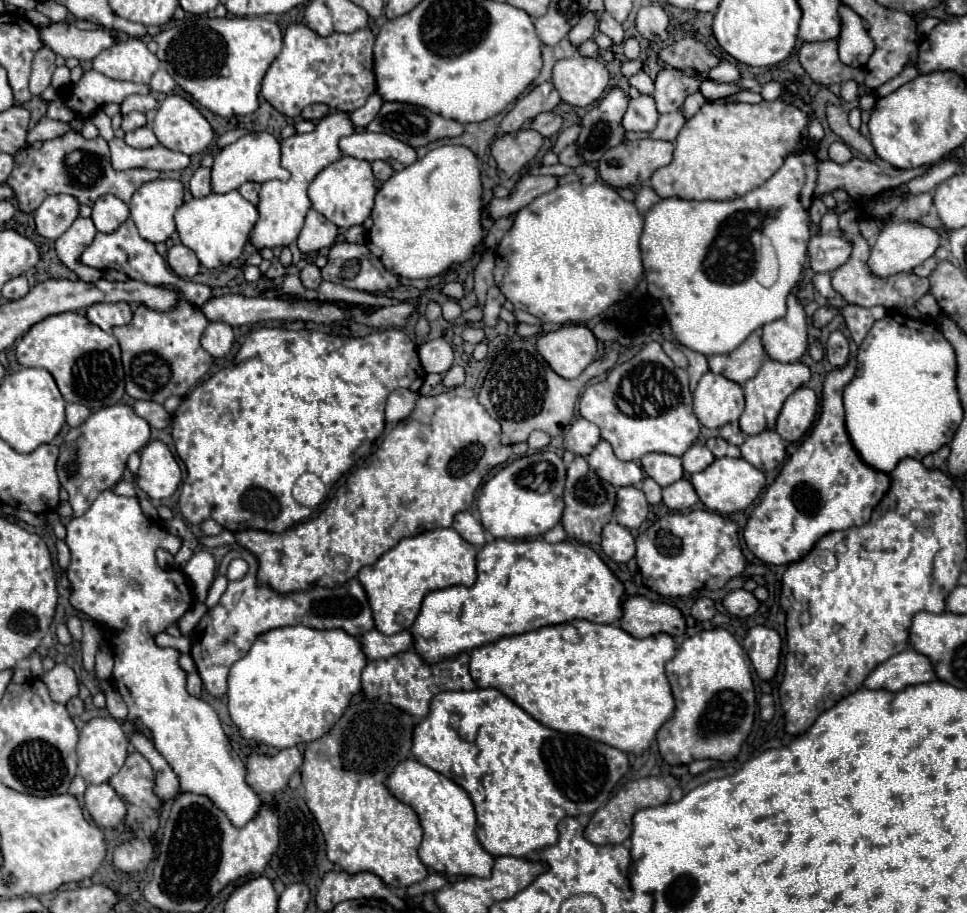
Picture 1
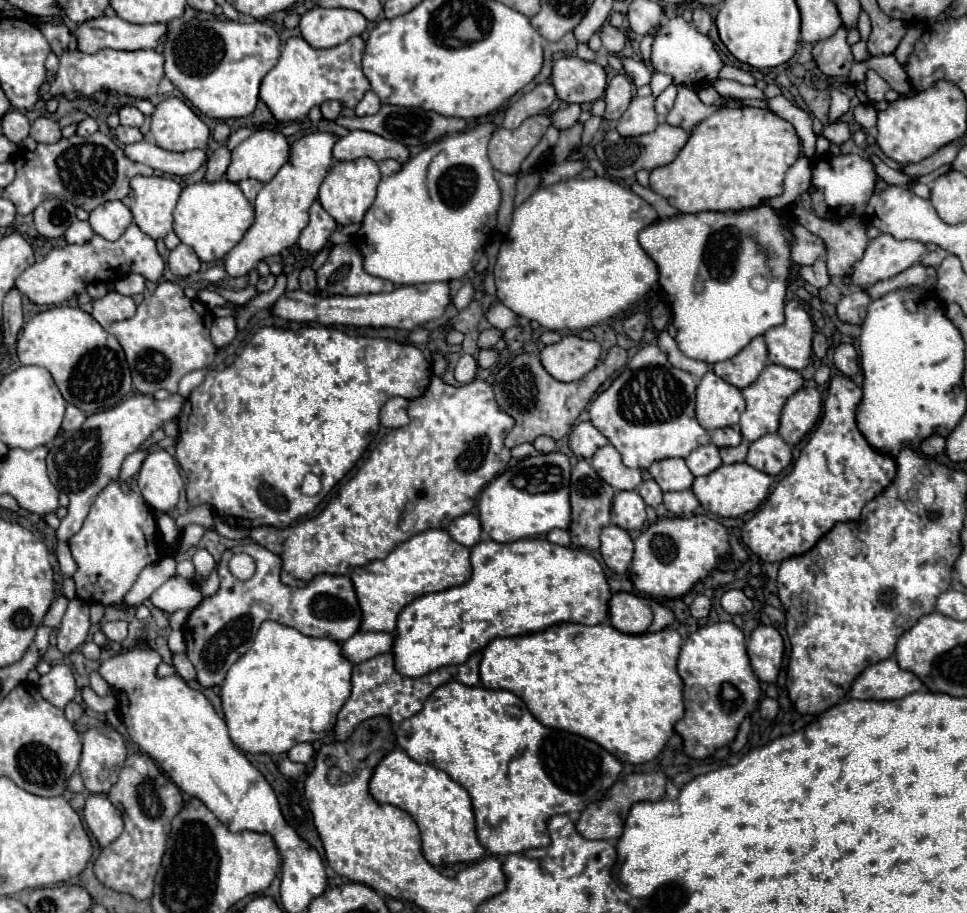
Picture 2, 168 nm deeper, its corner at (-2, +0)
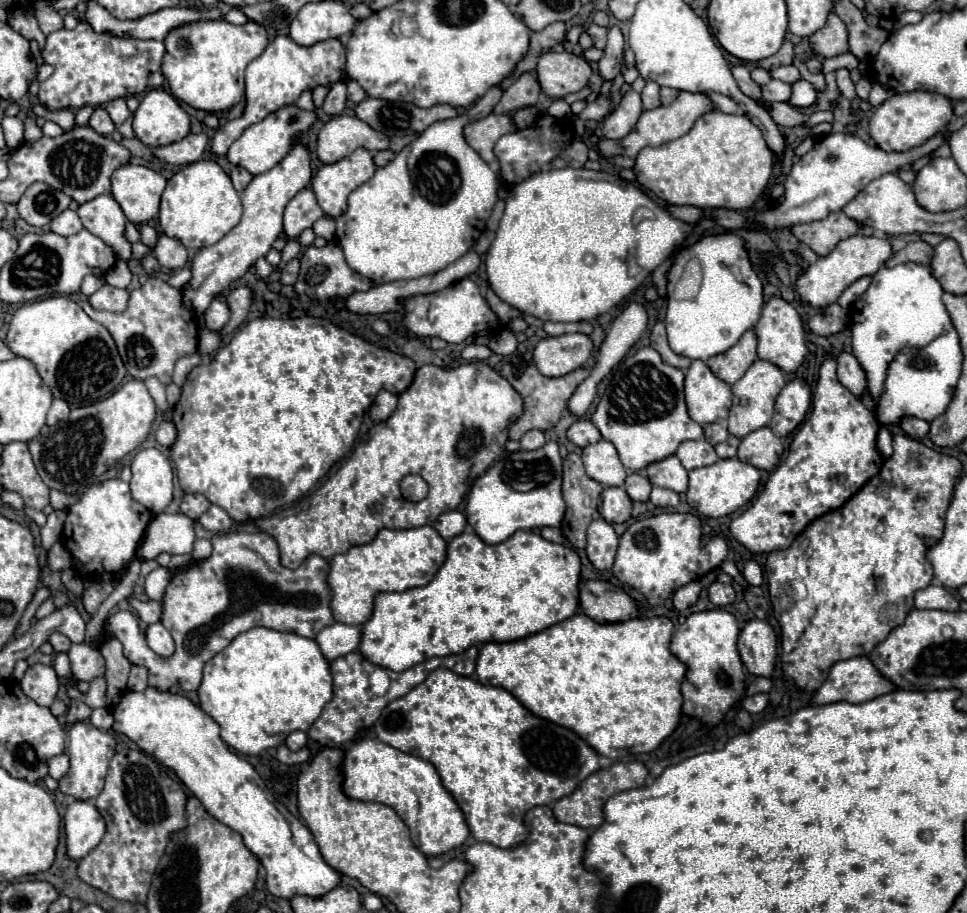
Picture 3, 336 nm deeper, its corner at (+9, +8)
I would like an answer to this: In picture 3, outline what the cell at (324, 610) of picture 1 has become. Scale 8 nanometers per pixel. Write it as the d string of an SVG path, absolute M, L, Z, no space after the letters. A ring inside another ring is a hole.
M264 532L216 534L212 546L210 558L194 562L188 572L174 572L166 588L162 624L176 642L172 658L160 658L148 648L132 612L118 612L106 620L106 630L122 642L124 656L132 664L148 668L148 684L158 690L168 690L170 686L180 686L188 692L198 690L204 664L252 626L266 626L314 638L322 628L334 622L332 608L328 606L330 562L322 556L312 554L300 568L288 570L280 564L276 540Z

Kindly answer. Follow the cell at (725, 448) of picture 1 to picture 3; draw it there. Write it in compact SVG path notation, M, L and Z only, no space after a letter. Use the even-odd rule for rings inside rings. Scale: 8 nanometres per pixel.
M728 436L726 442L716 444L716 454L718 454L720 458L732 458L732 456L736 456L738 444L740 444L740 438L736 438L736 436Z

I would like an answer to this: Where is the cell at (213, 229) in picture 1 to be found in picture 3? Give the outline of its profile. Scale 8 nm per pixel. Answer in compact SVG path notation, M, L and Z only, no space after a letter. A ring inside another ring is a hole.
M198 160L176 172L162 194L160 228L166 236L178 238L186 248L200 250L224 238L240 220L240 194L234 190L228 174L214 160Z

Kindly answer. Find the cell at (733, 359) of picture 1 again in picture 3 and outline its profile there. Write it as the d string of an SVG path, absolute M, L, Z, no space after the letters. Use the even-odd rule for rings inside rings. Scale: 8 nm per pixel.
M748 330L730 350L708 358L706 364L720 380L724 380L726 384L734 384L752 366L754 358L756 358L756 334L754 330Z

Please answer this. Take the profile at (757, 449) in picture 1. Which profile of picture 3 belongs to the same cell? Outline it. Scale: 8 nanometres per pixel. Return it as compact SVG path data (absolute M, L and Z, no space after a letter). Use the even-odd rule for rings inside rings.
M768 426L754 430L746 438L742 438L738 446L738 458L748 462L760 470L772 470L784 452L784 442L772 434Z

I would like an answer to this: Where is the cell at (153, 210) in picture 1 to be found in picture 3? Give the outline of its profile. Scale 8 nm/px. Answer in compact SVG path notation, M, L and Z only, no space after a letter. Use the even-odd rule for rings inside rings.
M126 164L112 174L112 196L134 224L144 224L158 216L164 188L166 178L146 166Z

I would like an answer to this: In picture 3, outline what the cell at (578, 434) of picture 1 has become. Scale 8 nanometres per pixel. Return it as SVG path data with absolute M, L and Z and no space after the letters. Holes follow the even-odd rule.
M576 420L576 422L568 428L566 436L568 436L568 440L570 440L572 444L576 444L576 446L580 446L580 448L584 448L584 446L588 446L588 444L594 444L594 442L598 442L598 440L602 438L600 432L598 432L598 428L596 428L590 420Z

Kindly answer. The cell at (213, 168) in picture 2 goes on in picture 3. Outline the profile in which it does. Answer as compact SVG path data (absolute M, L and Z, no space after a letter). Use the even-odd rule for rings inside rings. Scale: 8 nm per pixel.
M276 36L268 48L248 64L246 68L246 110L244 116L220 126L212 140L210 152L216 156L226 156L230 144L242 134L244 128L256 124L276 112L282 106L294 104L294 100L304 90L314 90L316 86L330 86L334 82L344 80L344 64L346 64L346 46L338 38L330 38L324 42L316 42L312 46L300 46L290 36Z

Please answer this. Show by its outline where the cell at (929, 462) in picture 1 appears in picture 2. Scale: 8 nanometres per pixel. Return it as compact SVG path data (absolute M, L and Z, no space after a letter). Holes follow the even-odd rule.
M937 434L925 438L925 440L921 442L921 452L923 452L925 456L943 454L943 452L945 452L945 438L943 438L943 436L937 436Z

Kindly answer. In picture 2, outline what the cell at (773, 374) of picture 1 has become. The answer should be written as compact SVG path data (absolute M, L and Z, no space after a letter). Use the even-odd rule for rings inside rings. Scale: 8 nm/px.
M767 364L765 370L761 372L761 376L743 390L743 398L747 402L747 410L743 412L741 420L739 420L739 428L743 438L747 438L749 442L755 442L757 438L777 432L779 428L779 416L783 410L783 404L787 402L789 396L793 396L799 388L803 386L803 378L799 372L777 366L777 364Z

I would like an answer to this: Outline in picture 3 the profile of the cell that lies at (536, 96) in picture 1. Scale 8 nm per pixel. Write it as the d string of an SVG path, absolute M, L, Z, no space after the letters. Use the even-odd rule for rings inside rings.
M522 74L500 98L494 112L496 114L510 114L526 106L534 106L540 96L540 84L532 74Z

